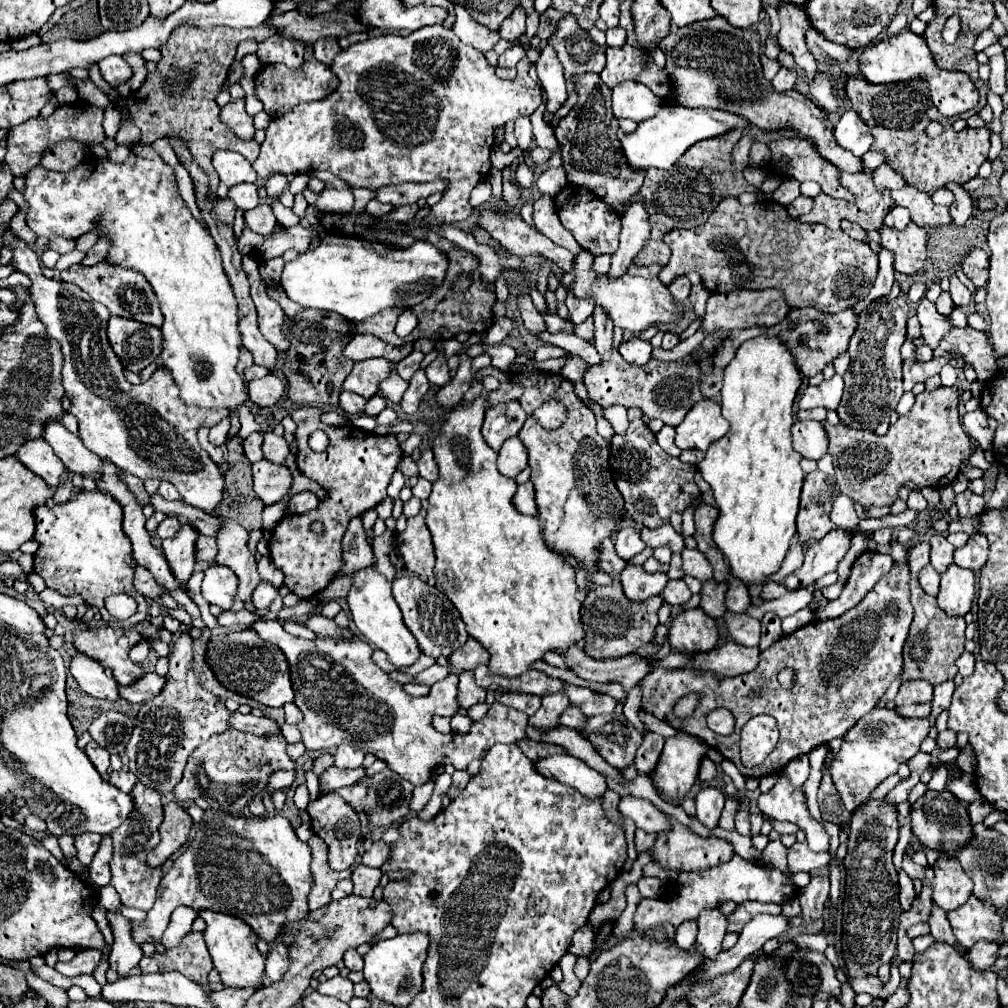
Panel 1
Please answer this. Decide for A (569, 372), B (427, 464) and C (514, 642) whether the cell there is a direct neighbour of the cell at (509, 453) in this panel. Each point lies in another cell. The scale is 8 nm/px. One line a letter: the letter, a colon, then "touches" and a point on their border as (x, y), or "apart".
A: apart
B: apart
C: touches (499, 471)

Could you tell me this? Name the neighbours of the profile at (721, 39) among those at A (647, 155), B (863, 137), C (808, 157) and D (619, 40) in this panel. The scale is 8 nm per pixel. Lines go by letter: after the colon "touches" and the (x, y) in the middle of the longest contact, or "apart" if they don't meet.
A: touches (716, 108)
B: touches (842, 146)
C: touches (821, 156)
D: apart

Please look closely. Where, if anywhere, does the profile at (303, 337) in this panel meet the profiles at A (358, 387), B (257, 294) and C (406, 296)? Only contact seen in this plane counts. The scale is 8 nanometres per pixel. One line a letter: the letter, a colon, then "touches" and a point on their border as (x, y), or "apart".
A: touches (347, 375)
B: touches (285, 334)
C: touches (333, 312)

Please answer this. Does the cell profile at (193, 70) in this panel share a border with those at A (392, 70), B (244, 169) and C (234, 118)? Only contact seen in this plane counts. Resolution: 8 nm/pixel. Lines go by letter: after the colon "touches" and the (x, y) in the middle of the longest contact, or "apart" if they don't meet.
A: touches (258, 154)
B: touches (227, 150)
C: touches (231, 129)

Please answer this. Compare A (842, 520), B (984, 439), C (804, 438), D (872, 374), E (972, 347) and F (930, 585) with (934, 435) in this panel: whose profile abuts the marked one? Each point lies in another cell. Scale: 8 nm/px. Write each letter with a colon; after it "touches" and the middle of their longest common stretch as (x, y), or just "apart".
A: touches (847, 496)
B: touches (965, 430)
C: touches (827, 437)
D: touches (856, 428)
E: apart
F: apart

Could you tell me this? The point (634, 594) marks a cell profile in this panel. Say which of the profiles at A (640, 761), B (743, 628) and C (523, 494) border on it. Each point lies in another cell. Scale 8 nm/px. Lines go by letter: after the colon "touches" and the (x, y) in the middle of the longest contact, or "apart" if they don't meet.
A: apart
B: apart
C: apart

